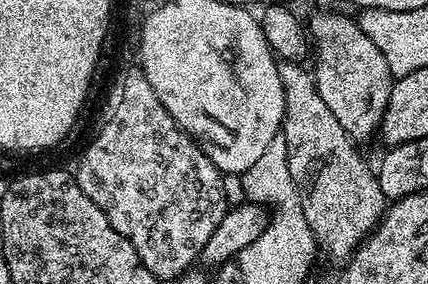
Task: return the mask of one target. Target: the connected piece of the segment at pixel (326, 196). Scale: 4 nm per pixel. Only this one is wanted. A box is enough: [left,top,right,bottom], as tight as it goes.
[278,61,388,263]

